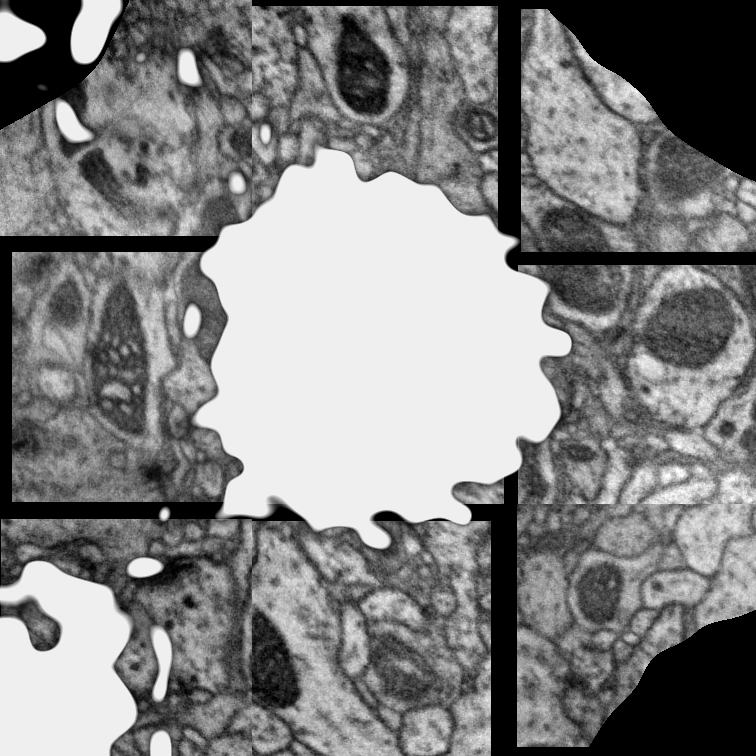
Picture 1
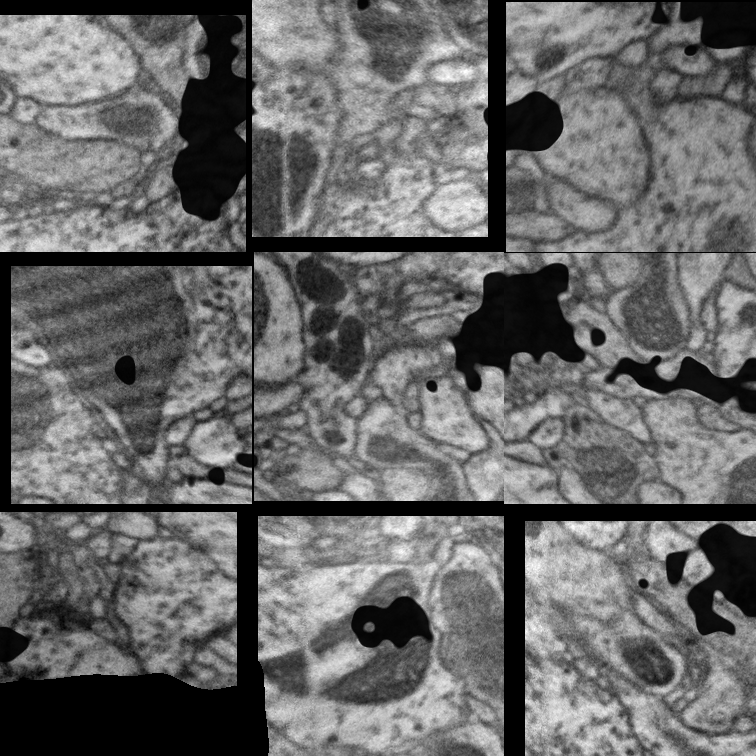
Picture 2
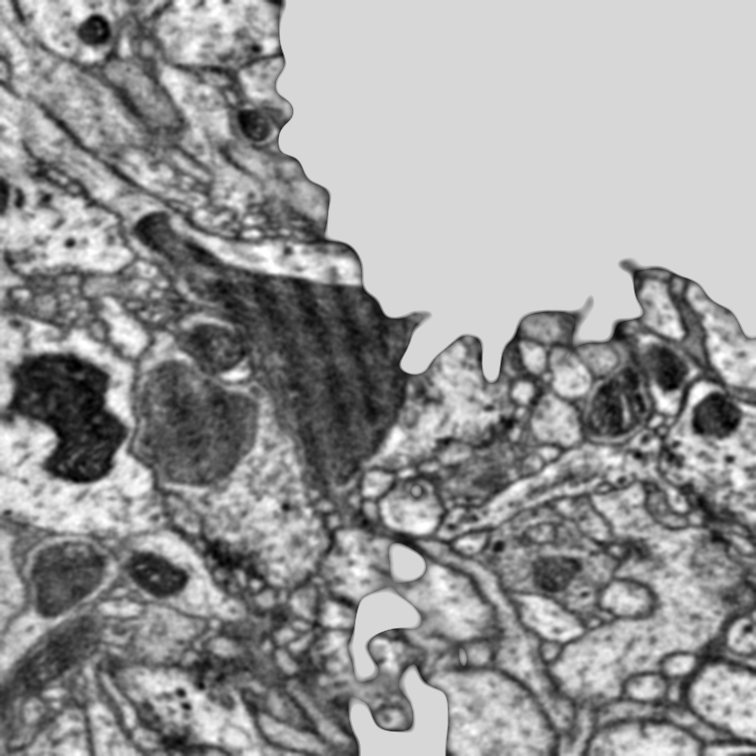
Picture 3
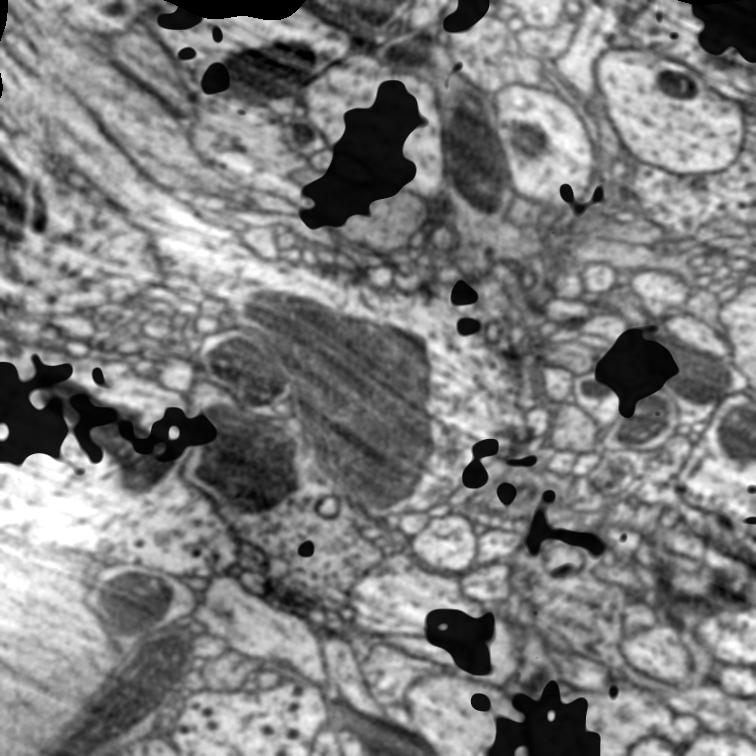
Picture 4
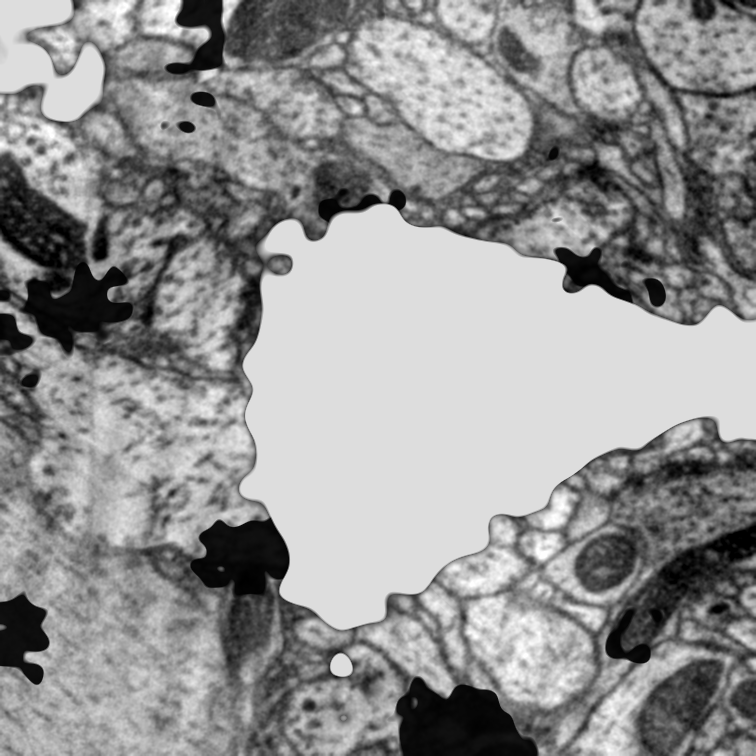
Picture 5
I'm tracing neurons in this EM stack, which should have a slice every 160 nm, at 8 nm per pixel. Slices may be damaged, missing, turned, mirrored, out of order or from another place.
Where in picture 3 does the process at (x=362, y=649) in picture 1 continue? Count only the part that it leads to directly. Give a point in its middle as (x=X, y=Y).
(x=547, y=617)

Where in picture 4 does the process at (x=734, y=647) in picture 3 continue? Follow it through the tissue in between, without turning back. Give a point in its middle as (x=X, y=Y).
(x=741, y=682)

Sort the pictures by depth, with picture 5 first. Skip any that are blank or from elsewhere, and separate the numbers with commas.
5, 4, 3, 2, 1

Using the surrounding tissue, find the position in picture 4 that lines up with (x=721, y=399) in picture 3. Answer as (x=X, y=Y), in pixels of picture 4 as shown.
(x=752, y=408)

